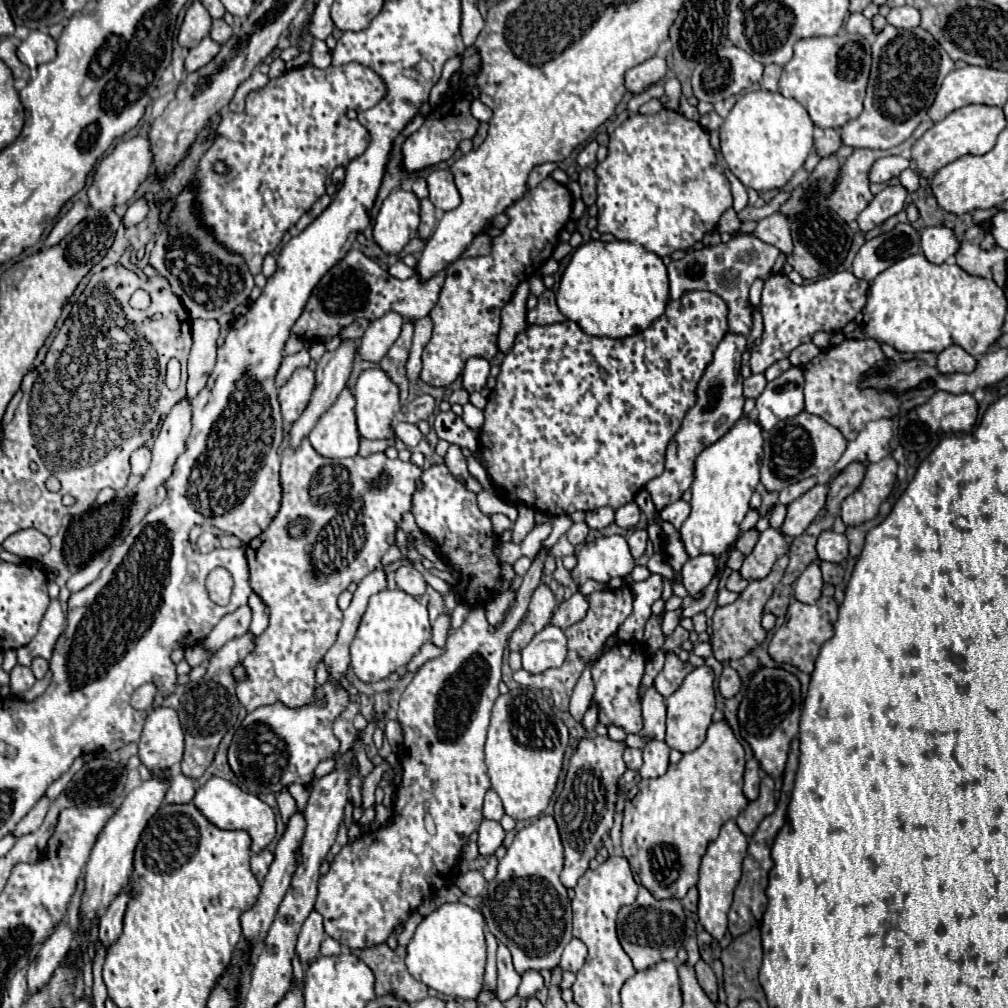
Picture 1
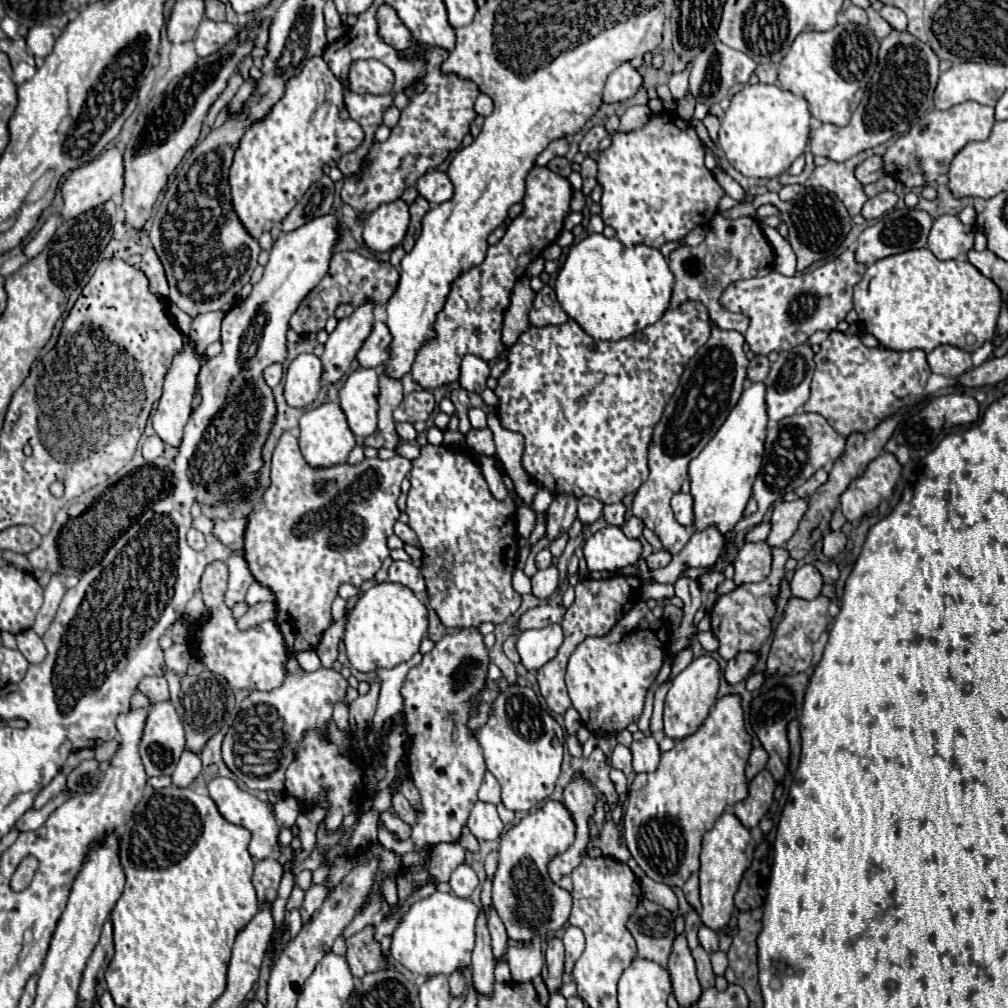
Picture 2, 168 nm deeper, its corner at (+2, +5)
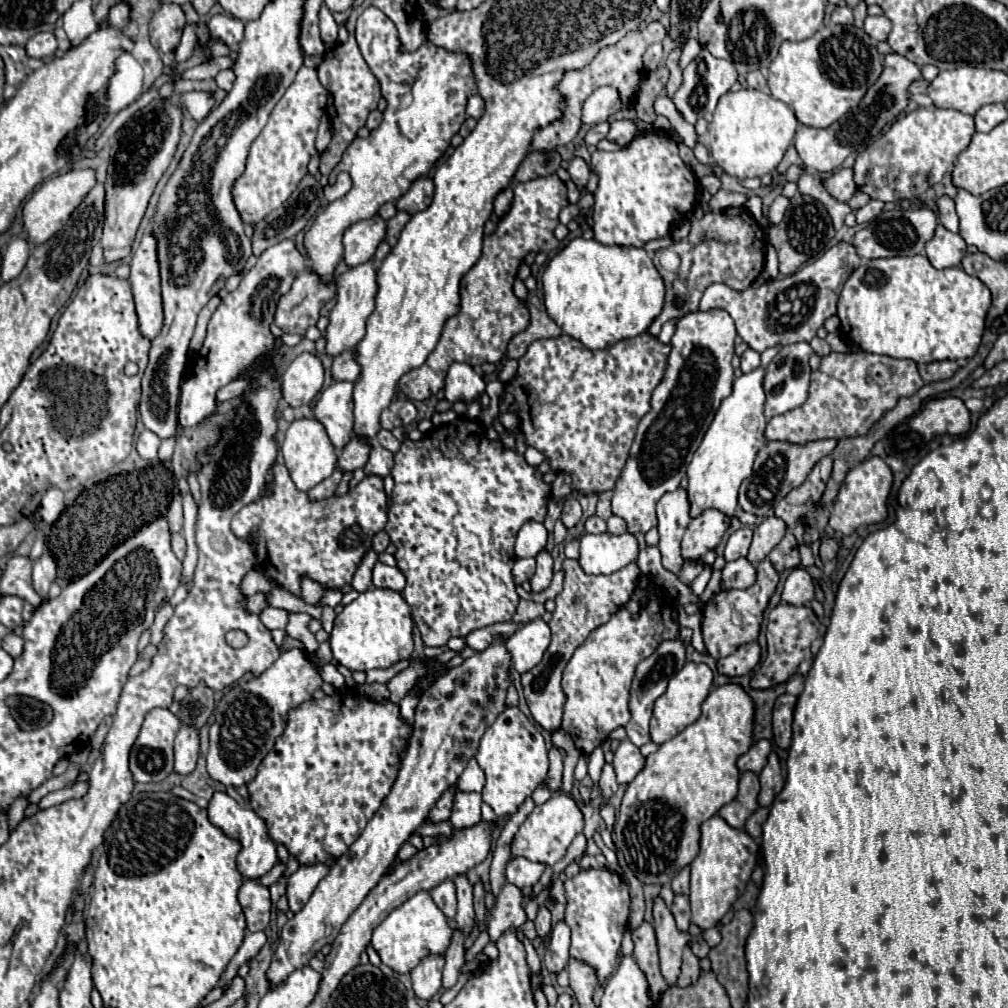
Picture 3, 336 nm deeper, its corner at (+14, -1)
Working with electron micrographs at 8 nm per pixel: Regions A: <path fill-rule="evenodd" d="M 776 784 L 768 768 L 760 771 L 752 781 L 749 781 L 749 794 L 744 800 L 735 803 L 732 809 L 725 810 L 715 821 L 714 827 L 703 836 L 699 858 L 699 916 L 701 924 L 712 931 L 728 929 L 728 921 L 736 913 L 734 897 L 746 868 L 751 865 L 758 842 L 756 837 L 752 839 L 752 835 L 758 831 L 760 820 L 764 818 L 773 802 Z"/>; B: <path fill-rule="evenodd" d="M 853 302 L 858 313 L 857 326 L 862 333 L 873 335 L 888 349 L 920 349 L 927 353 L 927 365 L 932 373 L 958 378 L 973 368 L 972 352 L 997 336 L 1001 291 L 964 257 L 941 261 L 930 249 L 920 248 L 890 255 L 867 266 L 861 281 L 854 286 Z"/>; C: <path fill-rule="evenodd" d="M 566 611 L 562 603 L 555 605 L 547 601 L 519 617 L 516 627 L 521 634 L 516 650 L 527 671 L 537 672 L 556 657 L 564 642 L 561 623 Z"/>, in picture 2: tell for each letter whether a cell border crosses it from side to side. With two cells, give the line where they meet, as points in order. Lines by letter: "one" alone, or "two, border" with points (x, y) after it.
A: two, border (732, 809), (733, 814), (752, 832)
B: two, border (927, 353), (940, 344), (953, 344), (964, 348), (970, 354)
C: two, border (560, 624), (553, 623), (538, 628), (527, 628), (521, 632)

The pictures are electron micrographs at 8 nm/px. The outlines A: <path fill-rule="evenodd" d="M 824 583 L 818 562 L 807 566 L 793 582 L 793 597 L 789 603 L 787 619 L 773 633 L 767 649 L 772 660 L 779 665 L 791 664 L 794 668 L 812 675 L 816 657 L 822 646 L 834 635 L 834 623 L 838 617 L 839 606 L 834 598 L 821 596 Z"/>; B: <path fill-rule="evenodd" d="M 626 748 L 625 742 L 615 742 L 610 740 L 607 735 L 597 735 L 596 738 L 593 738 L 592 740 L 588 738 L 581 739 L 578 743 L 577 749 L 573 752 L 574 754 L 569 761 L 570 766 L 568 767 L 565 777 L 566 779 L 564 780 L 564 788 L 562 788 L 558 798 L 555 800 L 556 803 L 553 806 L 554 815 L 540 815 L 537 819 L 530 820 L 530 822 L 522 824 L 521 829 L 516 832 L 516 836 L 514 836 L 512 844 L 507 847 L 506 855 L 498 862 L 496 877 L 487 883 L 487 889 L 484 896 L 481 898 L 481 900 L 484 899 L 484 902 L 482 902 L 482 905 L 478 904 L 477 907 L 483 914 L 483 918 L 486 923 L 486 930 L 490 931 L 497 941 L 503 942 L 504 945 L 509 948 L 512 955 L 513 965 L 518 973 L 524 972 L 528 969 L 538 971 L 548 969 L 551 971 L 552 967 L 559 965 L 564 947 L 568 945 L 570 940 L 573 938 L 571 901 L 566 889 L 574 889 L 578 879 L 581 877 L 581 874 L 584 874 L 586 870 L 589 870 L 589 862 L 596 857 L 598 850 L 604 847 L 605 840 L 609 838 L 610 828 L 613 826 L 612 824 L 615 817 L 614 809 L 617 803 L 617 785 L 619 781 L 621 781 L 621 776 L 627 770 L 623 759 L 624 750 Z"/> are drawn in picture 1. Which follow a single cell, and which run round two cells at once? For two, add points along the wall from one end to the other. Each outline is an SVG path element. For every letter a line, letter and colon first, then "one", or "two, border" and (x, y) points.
A: two, border (821, 597), (813, 603), (792, 600)
B: two, border (552, 817), (555, 819), (559, 832), (564, 857), (558, 878), (566, 888)

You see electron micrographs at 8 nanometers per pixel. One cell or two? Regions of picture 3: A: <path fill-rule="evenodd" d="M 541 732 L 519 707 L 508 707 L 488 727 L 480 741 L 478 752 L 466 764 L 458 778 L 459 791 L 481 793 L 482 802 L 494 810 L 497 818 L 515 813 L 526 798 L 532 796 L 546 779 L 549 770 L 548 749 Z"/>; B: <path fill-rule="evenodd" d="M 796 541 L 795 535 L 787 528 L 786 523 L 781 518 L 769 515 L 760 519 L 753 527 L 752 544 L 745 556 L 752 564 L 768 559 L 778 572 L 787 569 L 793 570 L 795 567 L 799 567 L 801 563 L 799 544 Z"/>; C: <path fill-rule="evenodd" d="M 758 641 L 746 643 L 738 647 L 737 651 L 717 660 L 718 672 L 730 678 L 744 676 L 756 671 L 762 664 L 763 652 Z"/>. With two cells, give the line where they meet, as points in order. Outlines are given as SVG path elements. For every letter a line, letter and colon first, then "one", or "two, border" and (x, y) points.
A: two, border (474, 758), (484, 773), (484, 783), (481, 792)
B: two, border (787, 528), (783, 536), (771, 549), (767, 558)
C: one

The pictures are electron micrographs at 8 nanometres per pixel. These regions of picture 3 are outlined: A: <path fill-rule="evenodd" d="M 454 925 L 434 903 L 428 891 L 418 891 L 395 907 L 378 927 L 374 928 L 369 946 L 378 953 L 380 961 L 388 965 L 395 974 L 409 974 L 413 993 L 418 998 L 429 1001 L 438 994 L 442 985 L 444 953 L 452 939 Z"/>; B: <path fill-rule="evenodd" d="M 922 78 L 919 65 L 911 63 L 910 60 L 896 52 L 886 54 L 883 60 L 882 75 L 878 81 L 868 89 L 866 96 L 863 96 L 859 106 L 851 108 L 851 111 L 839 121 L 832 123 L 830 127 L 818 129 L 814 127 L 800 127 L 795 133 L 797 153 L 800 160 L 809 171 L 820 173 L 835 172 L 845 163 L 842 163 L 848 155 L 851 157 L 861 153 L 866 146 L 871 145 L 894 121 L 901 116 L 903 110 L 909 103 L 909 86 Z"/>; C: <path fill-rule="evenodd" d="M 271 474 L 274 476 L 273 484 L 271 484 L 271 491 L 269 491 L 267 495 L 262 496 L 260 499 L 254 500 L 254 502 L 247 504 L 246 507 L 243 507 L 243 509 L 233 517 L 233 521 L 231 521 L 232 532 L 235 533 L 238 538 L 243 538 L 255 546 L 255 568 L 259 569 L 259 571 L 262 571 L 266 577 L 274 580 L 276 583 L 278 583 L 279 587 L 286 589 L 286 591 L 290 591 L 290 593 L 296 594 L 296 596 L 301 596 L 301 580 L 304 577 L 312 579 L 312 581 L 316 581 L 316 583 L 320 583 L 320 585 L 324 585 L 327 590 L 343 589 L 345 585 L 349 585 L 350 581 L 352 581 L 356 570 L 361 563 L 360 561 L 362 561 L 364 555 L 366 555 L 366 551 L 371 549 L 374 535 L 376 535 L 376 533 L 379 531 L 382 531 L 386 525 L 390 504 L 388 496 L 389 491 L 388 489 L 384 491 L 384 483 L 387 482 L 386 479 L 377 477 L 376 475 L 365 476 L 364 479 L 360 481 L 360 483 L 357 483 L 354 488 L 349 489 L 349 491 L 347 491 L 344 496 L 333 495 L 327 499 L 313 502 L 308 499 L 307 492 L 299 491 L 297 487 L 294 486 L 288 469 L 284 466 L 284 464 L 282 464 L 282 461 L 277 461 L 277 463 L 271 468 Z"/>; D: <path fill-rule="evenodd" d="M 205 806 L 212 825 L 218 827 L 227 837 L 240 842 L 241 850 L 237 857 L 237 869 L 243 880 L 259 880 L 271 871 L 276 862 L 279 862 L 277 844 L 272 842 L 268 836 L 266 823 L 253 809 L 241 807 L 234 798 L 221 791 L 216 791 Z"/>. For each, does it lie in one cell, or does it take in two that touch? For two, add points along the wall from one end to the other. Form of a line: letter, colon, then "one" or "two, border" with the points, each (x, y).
A: two, border (442, 955), (438, 953), (428, 954), (409, 972)
B: one
C: one
D: one

